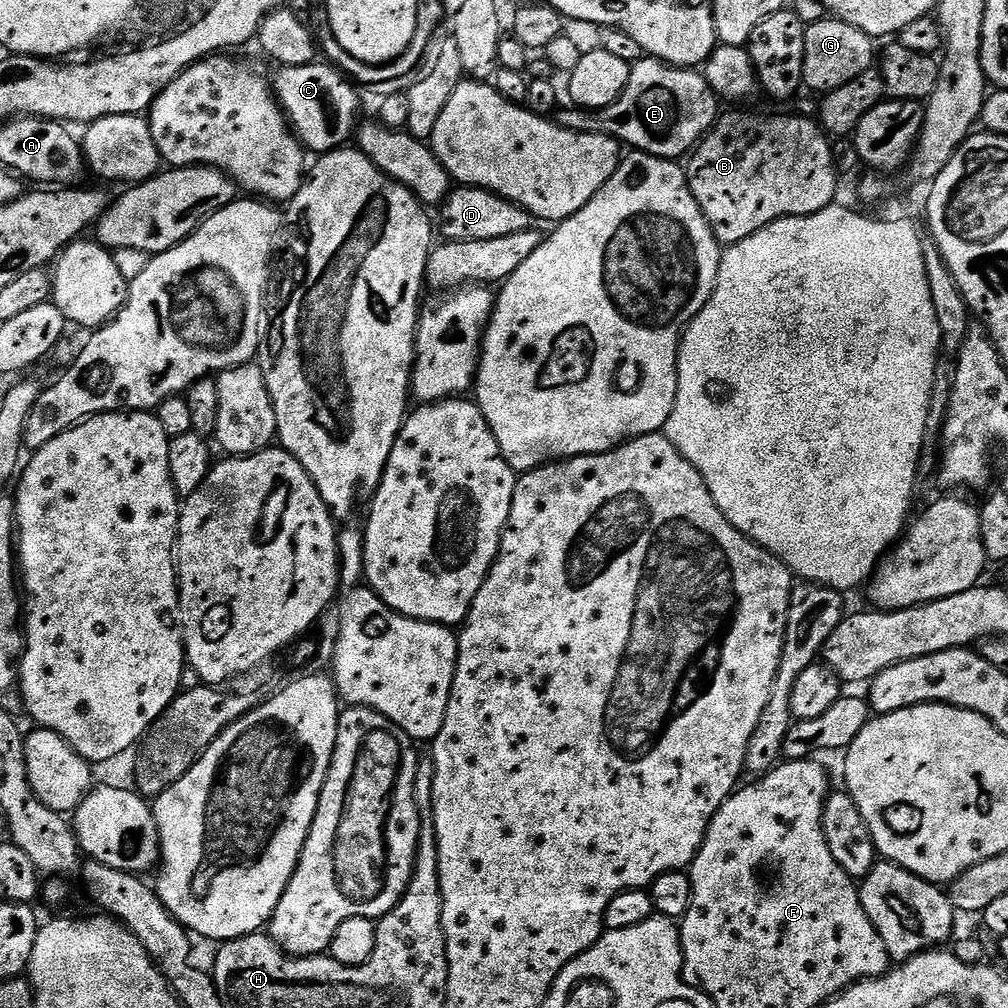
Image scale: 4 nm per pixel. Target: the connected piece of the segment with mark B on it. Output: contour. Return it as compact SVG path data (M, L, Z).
M728 112L719 117L716 123L704 133L699 144L686 160L686 175L688 185L694 194L694 202L702 210L710 230L716 235L716 241L721 246L731 246L750 238L758 230L762 230L767 224L772 224L775 220L781 220L783 216L809 216L815 212L821 212L828 208L837 199L836 196L836 159L832 156L833 145L830 143L829 133L815 119L807 120L804 116L759 116L756 112Z

